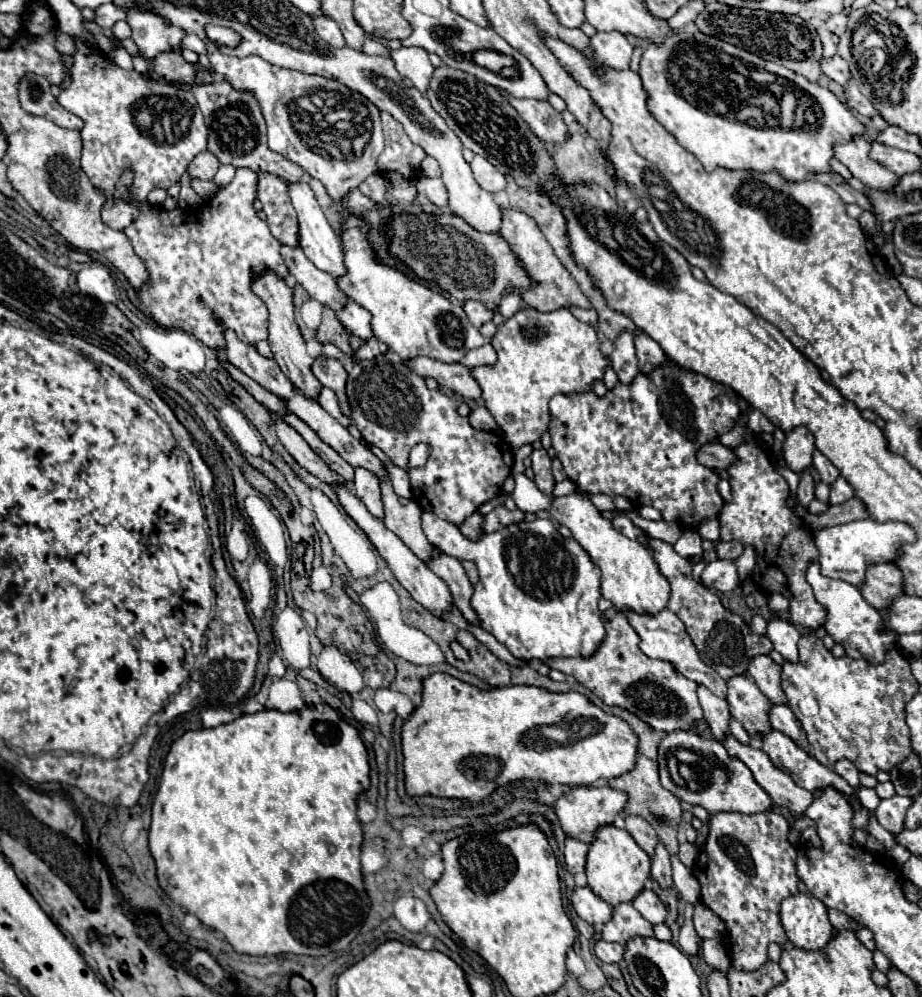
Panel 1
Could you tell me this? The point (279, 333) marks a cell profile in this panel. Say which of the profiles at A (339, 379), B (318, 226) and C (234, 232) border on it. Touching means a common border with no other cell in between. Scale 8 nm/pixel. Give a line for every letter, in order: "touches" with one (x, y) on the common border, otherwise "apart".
A: touches (315, 375)
B: apart
C: touches (262, 299)

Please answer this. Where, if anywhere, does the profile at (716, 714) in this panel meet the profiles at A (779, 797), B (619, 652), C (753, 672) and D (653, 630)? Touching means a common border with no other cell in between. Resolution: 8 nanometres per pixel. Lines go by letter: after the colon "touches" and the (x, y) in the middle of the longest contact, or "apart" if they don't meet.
A: touches (712, 732)
B: touches (698, 702)
C: apart
D: touches (711, 691)

